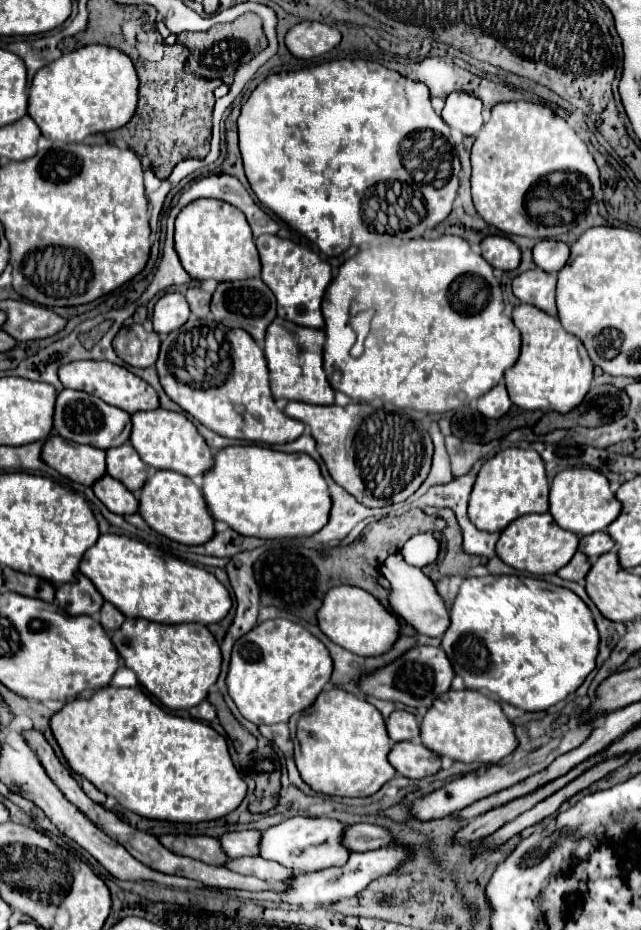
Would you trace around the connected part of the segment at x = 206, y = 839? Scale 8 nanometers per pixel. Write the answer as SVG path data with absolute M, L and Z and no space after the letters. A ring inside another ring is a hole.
M160 834L160 844L164 844L170 852L176 852L180 856L196 858L206 864L224 864L228 856L220 850L220 844L216 838L210 836L186 836L186 834Z

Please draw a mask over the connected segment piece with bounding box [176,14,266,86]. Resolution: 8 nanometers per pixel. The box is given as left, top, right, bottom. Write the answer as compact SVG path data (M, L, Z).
M244 14L228 24L212 26L208 32L182 32L178 34L178 44L186 46L190 50L188 56L188 70L204 80L220 78L226 86L232 84L236 68L246 62L250 62L256 54L260 54L266 48L266 36L262 32L262 22L256 14Z

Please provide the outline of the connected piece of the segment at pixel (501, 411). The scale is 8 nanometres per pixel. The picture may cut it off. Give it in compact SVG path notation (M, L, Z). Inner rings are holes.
M502 380L484 396L478 398L478 412L486 418L500 418L508 412L508 408L510 408L510 398Z

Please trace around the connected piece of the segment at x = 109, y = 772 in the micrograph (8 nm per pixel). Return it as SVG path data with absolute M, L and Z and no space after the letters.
M106 686L94 692L90 698L76 698L66 702L64 708L50 718L50 728L68 766L78 776L92 782L100 792L114 798L120 806L144 818L168 822L214 820L238 808L246 796L246 782L240 778L230 760L226 740L200 720L166 712L138 686Z

